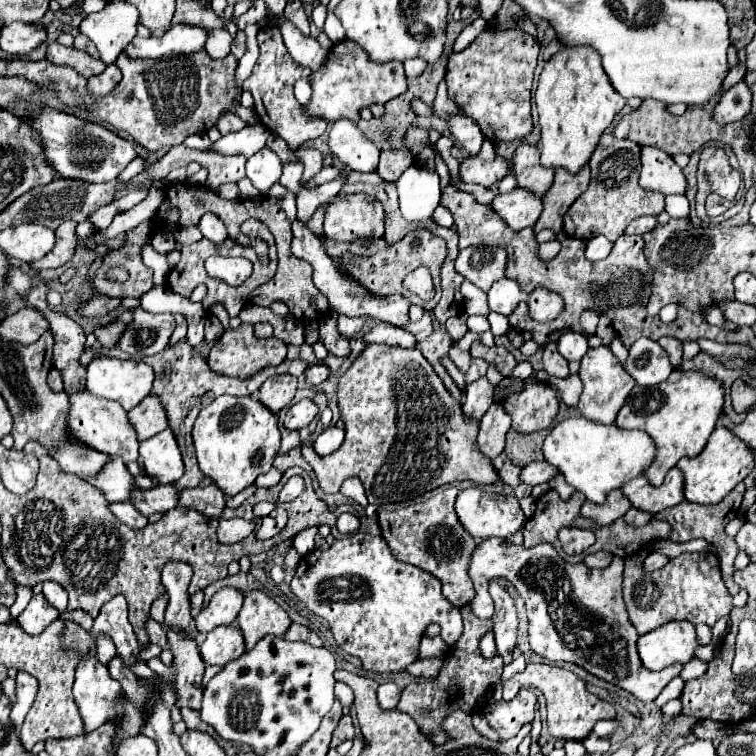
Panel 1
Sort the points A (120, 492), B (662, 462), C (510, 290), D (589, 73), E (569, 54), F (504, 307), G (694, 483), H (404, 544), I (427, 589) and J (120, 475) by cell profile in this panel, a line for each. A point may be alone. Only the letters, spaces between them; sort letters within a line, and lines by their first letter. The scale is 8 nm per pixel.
A J
B
C F
D E
G
H
I

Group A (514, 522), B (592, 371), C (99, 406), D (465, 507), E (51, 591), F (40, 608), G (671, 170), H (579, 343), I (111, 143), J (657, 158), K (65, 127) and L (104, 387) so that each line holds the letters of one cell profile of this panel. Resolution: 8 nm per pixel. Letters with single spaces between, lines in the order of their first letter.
A D
B
C
E
F
G J
H
I K
L

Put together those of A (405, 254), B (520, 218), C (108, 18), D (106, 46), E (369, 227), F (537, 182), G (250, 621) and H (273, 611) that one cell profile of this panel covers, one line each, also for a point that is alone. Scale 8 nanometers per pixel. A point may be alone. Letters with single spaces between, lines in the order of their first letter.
A
B
C D
E
F
G H

